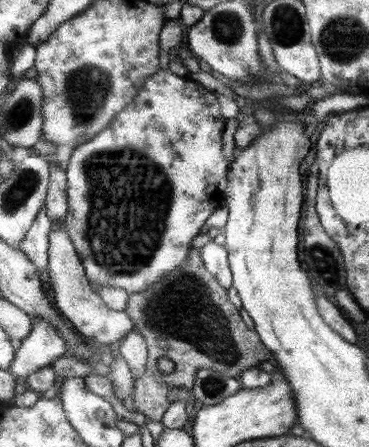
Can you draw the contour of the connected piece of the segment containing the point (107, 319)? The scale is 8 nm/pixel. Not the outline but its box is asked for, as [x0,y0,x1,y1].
[48,224,134,350]

